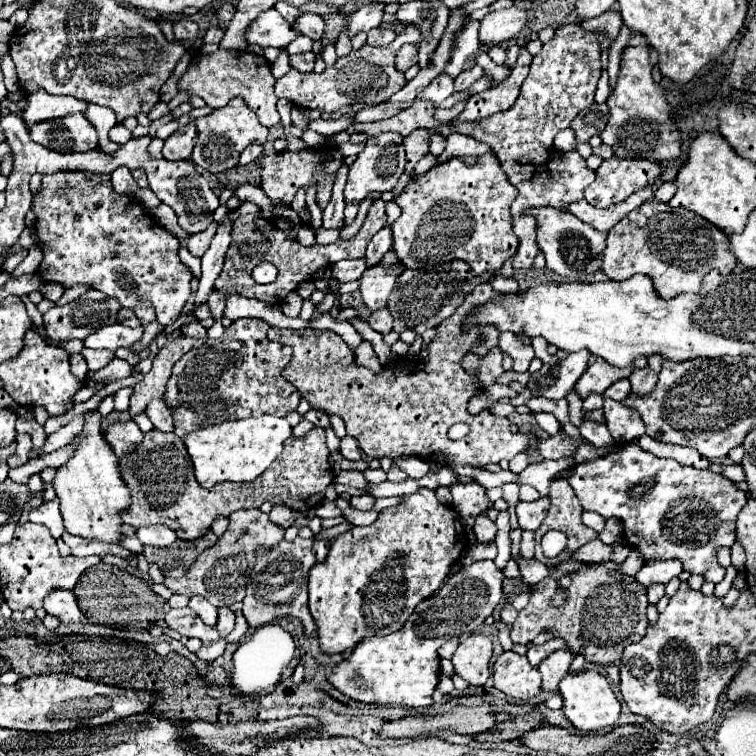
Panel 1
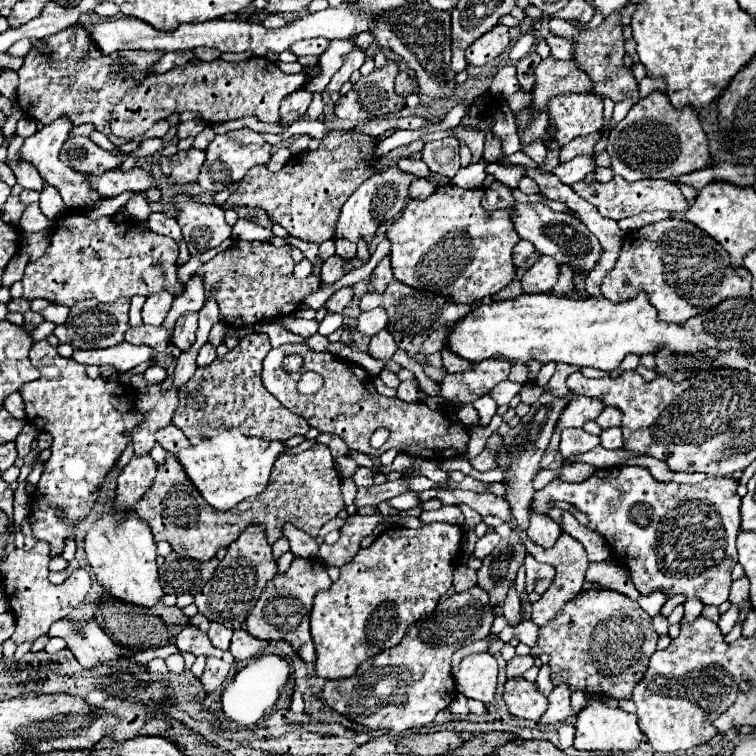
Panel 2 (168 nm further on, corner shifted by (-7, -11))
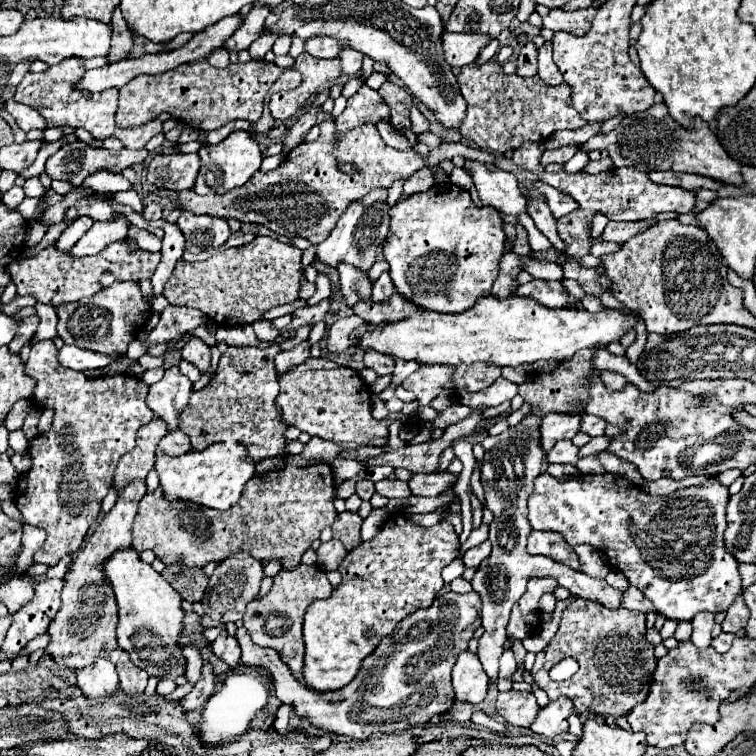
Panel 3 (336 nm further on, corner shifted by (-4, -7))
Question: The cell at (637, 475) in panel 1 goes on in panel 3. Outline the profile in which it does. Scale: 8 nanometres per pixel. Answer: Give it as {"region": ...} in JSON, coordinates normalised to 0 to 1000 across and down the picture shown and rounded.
{"region":[[[716,627],[708,635],[708,646],[700,656],[697,688],[705,701],[739,704],[753,722],[779,720],[803,735],[806,746],[824,757],[835,775],[845,778],[856,794],[882,817],[890,820],[917,820],[925,810],[962,810],[970,794],[983,783],[978,746],[959,730],[956,704],[959,704],[959,667],[964,661],[964,648],[954,643],[946,632],[938,632],[927,643],[911,643],[911,664],[890,661],[885,656],[861,656],[848,646],[837,643],[832,635],[798,627],[798,630],[758,630],[747,638]]]}

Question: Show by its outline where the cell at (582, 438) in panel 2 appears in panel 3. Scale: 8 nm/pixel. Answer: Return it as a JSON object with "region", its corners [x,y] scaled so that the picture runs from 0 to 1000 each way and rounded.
{"region":[[[742,582],[737,585],[726,598],[724,598],[724,611],[726,614],[761,614],[766,593],[755,582]]]}

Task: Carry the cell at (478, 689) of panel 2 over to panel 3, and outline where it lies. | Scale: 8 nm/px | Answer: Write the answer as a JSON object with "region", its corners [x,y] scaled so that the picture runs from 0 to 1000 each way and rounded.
{"region":[[[610,862],[602,881],[599,881],[599,915],[604,926],[634,931],[644,921],[647,897],[642,894],[642,886],[626,862]]]}

